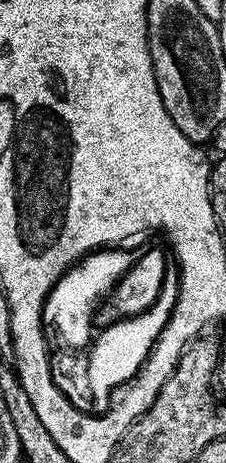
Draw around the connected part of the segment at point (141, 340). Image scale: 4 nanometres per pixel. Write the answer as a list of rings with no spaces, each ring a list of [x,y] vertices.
[[[170,262],[169,278],[166,278],[164,289],[159,291],[159,298],[155,300],[154,307],[104,327],[105,338],[101,338],[101,342],[97,342],[97,350],[93,350],[93,386],[97,386],[97,390],[109,390],[113,382],[121,382],[121,378],[129,378],[129,374],[137,370],[137,362],[145,358],[145,350],[149,350],[149,342],[153,342],[153,334],[161,330],[161,322],[166,320],[166,315],[173,314],[180,279],[179,263]]]

